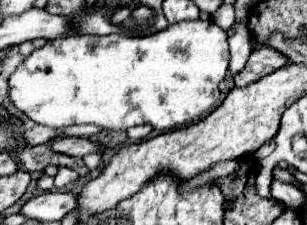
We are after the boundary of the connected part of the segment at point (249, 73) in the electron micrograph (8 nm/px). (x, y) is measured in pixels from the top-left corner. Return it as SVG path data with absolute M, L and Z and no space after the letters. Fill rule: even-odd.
M260 47L256 51L252 51L244 71L234 79L236 87L246 87L250 83L256 83L258 79L274 73L276 69L282 69L286 67L290 61L280 53L280 51L274 51L270 47Z

